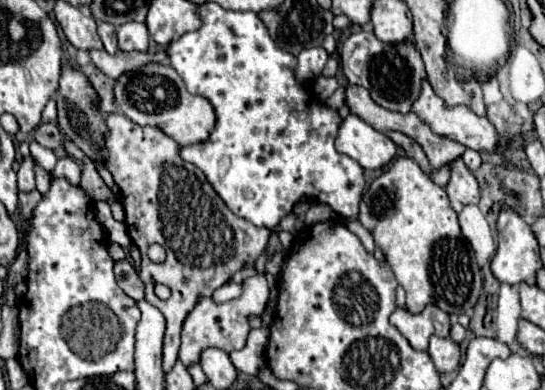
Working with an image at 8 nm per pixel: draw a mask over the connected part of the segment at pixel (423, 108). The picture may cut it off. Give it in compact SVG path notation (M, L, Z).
M427 81L421 83L421 93L419 93L417 101L413 101L411 111L413 111L423 123L427 123L433 133L437 133L437 135L441 135L441 137L449 137L449 139L453 139L453 141L459 141L459 143L463 143L463 145L469 147L469 149L475 149L475 151L479 151L479 153L491 153L491 151L495 151L495 147L497 147L497 131L495 131L495 127L489 123L487 117L475 115L475 113L473 113L469 107L465 107L465 105L447 107L445 101L441 101L441 97L437 97L437 95L433 93L433 89L431 89L431 85L429 85Z

